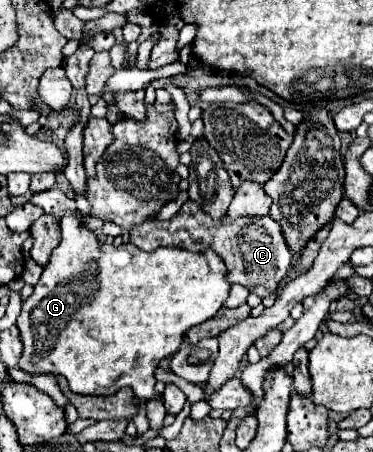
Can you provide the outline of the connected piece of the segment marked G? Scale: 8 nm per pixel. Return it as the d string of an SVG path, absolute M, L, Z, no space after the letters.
M68 210L60 222L60 244L52 250L52 258L48 262L48 266L44 268L42 276L40 276L40 282L34 286L34 292L30 298L26 298L22 302L22 312L18 316L18 330L20 330L20 336L22 336L22 344L24 344L24 352L22 352L22 358L20 358L20 368L28 374L62 374L72 392L78 392L78 394L94 394L94 396L108 396L112 392L116 392L118 388L122 386L130 386L134 390L134 394L142 400L158 400L160 394L154 390L154 384L156 384L156 378L154 378L154 370L158 366L158 362L170 354L174 354L180 344L182 344L182 338L186 334L186 330L190 330L192 326L198 326L206 320L210 320L212 316L216 316L216 312L224 306L226 298L230 294L230 282L226 280L226 266L224 262L220 260L220 256L216 252L212 252L212 248L204 248L202 252L190 252L186 248L156 248L152 252L144 252L140 248L136 248L134 244L120 244L120 246L114 246L114 244L102 244L96 234L86 226L86 218L78 212L78 210Z

